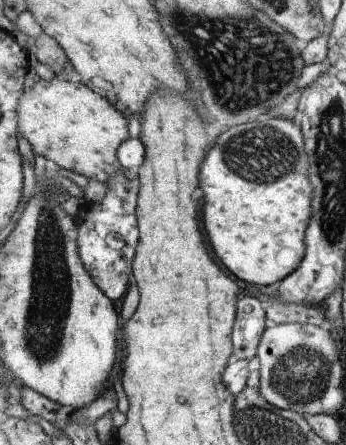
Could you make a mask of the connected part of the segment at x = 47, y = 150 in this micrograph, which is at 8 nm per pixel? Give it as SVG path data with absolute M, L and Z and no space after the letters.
M55 76L50 80L38 80L22 94L18 124L18 133L28 141L31 150L50 159L57 168L104 183L114 172L124 169L118 160L118 148L130 139L128 120L114 104L81 81Z

